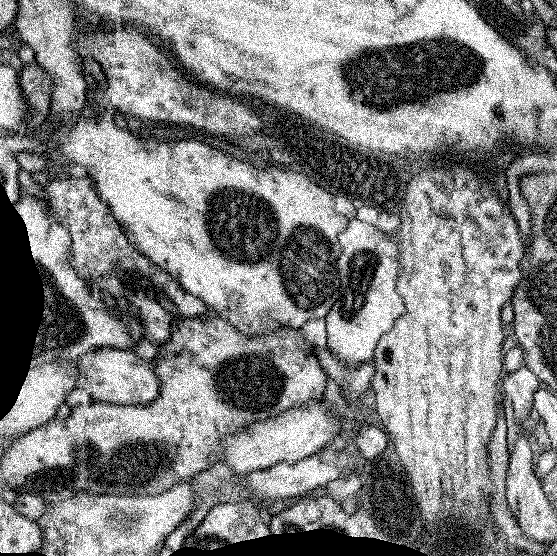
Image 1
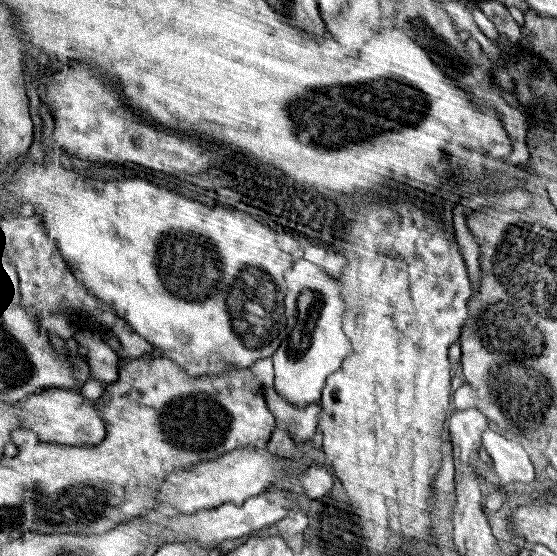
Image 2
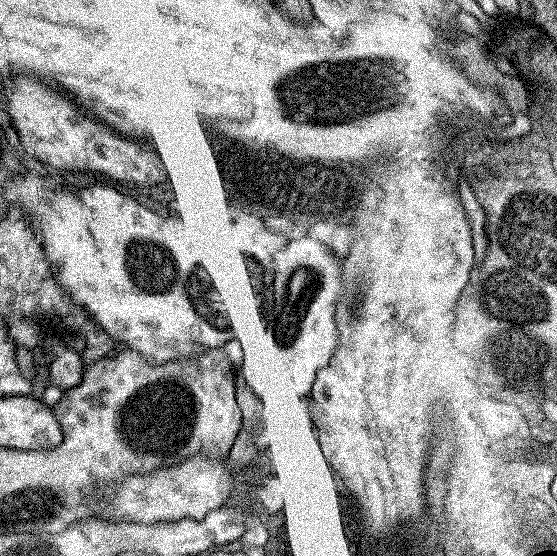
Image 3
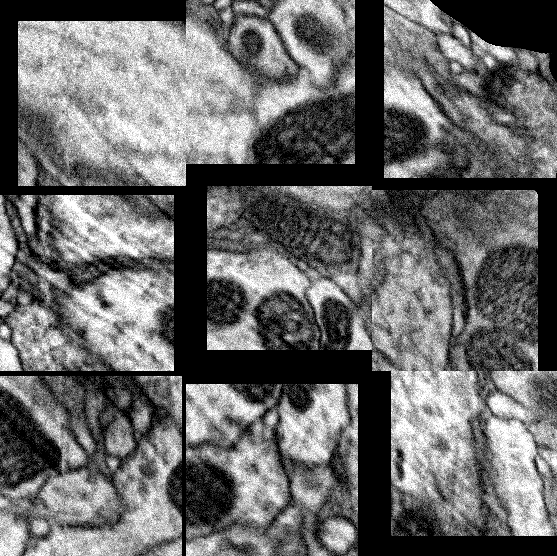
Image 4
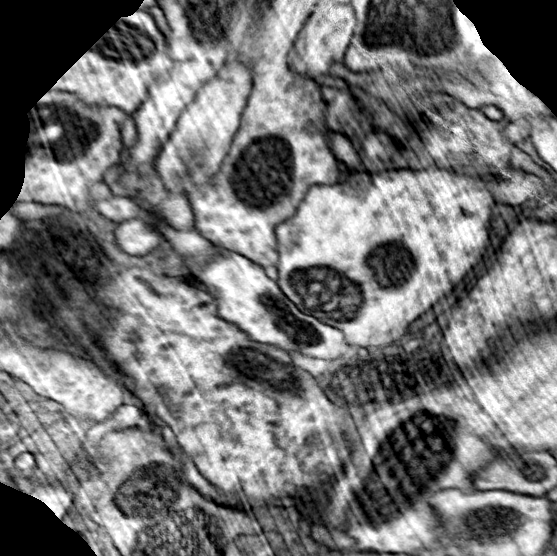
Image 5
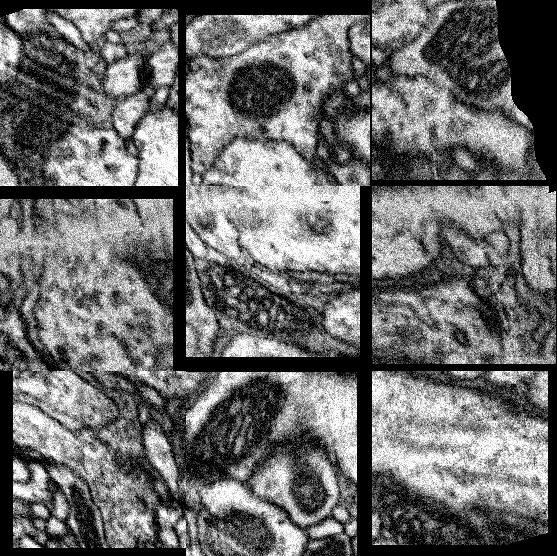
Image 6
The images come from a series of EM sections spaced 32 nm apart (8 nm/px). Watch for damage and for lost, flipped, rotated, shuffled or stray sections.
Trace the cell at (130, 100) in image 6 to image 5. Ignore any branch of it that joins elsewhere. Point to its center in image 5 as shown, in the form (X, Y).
(174, 268)

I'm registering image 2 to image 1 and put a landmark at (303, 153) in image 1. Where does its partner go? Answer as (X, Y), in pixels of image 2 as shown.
(250, 193)

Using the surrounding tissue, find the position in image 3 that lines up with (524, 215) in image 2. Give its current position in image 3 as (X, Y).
(528, 186)

